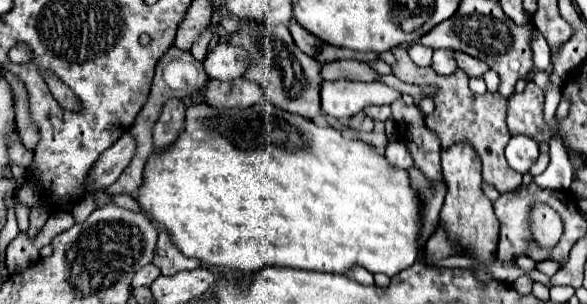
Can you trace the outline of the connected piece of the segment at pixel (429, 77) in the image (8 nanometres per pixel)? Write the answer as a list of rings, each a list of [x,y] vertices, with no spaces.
[[[394,48],[392,54],[396,56],[396,64],[392,66],[392,74],[400,78],[402,82],[408,84],[434,84],[440,86],[440,92],[434,96],[436,100],[436,110],[432,116],[426,116],[426,126],[440,138],[442,148],[450,148],[452,144],[458,142],[468,142],[472,148],[478,152],[482,160],[482,178],[490,184],[496,186],[498,192],[508,192],[514,190],[516,186],[522,184],[522,174],[512,170],[504,158],[504,148],[510,140],[508,126],[504,124],[504,112],[508,110],[508,98],[500,94],[476,95],[468,88],[468,76],[462,70],[456,70],[452,76],[440,76],[434,74],[432,68],[422,68],[416,66],[406,50]]]

